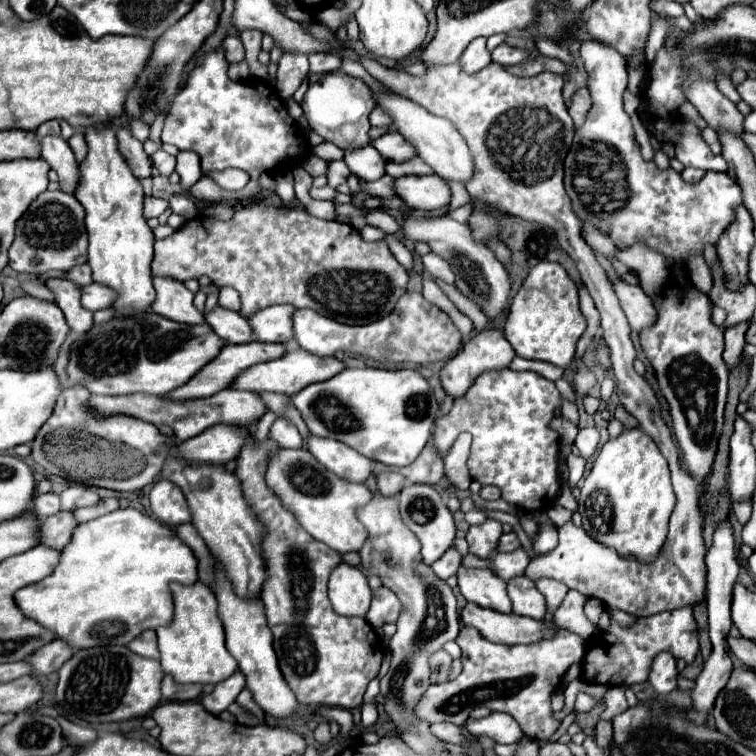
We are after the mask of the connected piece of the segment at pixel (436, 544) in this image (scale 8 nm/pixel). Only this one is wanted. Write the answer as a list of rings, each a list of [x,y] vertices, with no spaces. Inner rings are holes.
[[[409,485],[399,493],[399,509],[401,509],[403,523],[417,535],[417,539],[423,545],[423,549],[421,549],[423,561],[427,565],[433,565],[453,545],[453,539],[455,539],[453,515],[447,509],[445,501],[441,499],[441,495],[431,485]],[[415,513],[419,513],[423,519],[415,517]]]

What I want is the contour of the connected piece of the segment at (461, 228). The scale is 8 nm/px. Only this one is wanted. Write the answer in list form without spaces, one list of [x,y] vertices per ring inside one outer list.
[[[449,215],[439,217],[409,217],[403,225],[403,237],[409,241],[425,241],[433,249],[433,253],[439,253],[445,261],[449,261],[453,273],[455,273],[455,287],[469,297],[473,303],[479,305],[479,309],[487,315],[487,319],[495,321],[503,315],[507,309],[509,293],[511,293],[511,281],[505,271],[505,267],[497,261],[495,253],[487,249],[485,245],[473,241],[469,227],[463,223],[457,223]]]

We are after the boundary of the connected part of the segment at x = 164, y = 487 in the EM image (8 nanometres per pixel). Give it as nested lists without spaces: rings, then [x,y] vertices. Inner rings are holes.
[[[161,479],[153,485],[151,493],[149,493],[149,501],[151,501],[151,511],[153,515],[169,525],[169,527],[177,527],[181,523],[191,523],[191,509],[187,505],[185,495],[181,493],[181,489],[167,481]]]

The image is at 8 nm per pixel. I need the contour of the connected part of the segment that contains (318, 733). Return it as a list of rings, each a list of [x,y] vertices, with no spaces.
[[[327,722],[318,724],[317,728],[314,730],[314,737],[322,746],[329,744],[333,739],[329,724]]]

